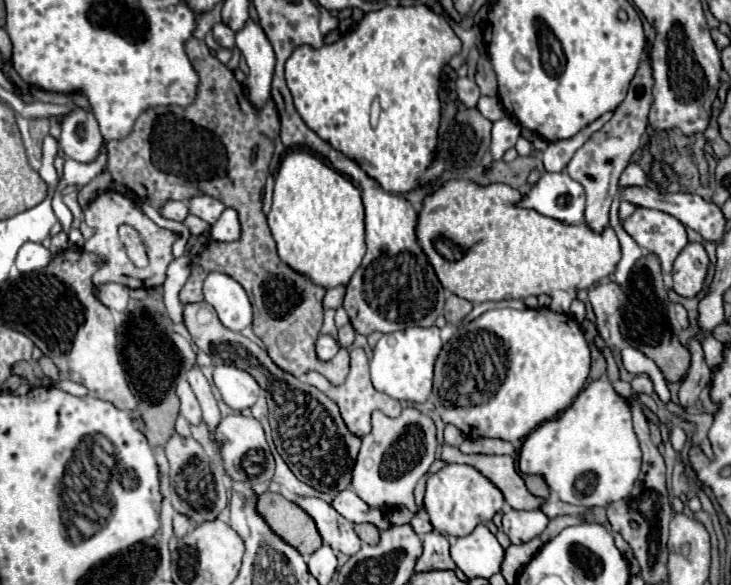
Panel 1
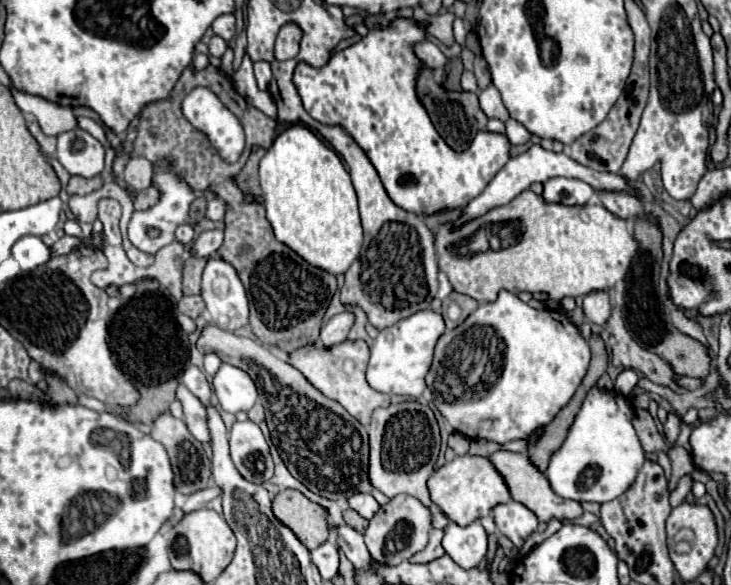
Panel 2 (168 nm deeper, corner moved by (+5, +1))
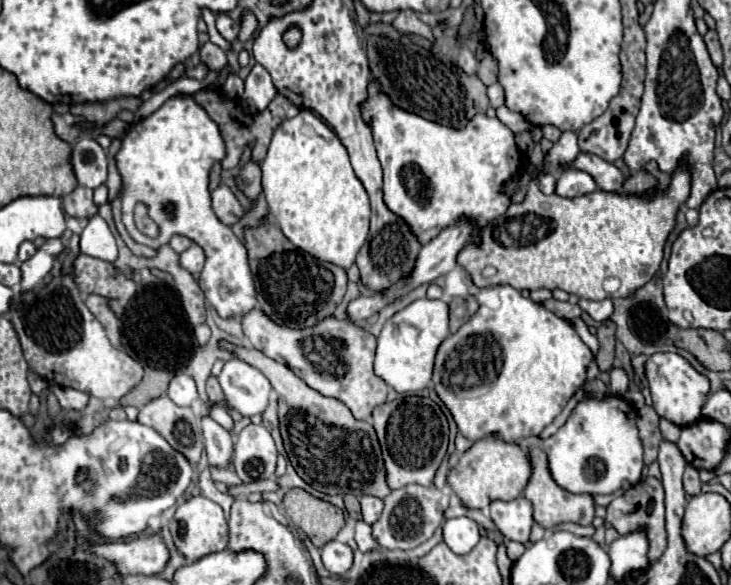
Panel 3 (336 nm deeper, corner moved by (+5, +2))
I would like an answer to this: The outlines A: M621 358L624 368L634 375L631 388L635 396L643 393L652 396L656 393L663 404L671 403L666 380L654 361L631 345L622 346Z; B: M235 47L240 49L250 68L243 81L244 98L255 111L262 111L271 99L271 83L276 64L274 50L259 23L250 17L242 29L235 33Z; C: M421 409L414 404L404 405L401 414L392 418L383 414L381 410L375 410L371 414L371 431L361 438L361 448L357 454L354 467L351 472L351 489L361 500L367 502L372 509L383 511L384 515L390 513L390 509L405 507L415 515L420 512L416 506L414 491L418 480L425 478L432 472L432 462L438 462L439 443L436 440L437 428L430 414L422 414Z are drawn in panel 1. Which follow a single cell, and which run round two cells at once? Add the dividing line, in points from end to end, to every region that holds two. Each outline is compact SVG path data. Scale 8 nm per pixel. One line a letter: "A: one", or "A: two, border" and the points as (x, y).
A: two, border (634, 376), (645, 373), (651, 380), (655, 392)
B: one
C: one

